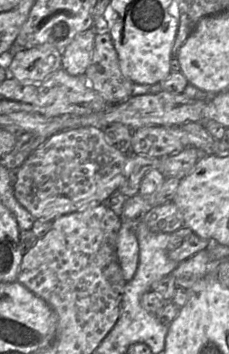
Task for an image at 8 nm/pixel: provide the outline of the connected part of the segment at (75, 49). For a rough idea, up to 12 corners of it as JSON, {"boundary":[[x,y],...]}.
{"boundary":[[91,28],[61,52],[61,69],[84,75],[91,62],[95,36]]}

